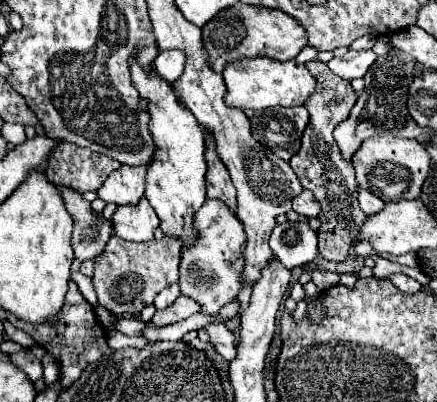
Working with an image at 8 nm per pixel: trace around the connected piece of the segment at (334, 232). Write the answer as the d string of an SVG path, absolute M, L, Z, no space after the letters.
M310 60L306 68L316 78L316 90L304 102L304 108L310 112L310 122L304 130L302 146L292 156L290 166L300 178L302 186L310 190L316 196L316 200L322 204L322 210L318 214L318 220L322 224L316 232L320 254L328 262L344 262L350 246L354 246L354 242L360 236L360 226L368 216L358 206L358 184L354 180L354 166L350 160L342 158L342 152L332 132L342 120L348 118L352 106L356 104L356 92L352 90L348 80L342 80L340 76L332 74L330 68L320 60Z

